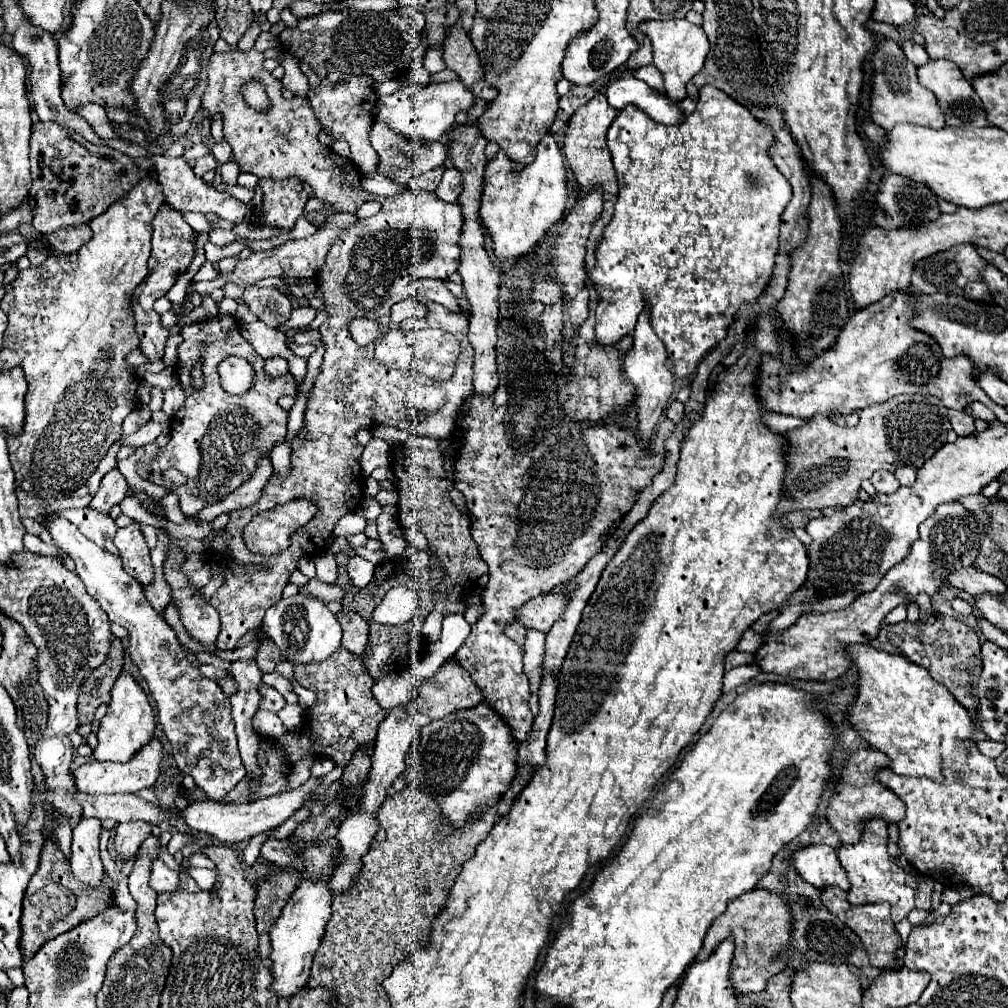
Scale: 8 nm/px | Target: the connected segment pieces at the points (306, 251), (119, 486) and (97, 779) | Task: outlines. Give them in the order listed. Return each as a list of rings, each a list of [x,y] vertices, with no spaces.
[[[336,214],[330,218],[328,222],[328,228],[322,228],[318,230],[314,236],[310,238],[304,238],[304,240],[288,240],[284,244],[280,244],[278,248],[274,250],[266,250],[266,252],[254,252],[250,254],[246,260],[238,260],[234,270],[230,274],[218,274],[216,280],[210,281],[197,281],[191,285],[191,289],[196,292],[200,292],[202,296],[210,296],[216,288],[224,288],[228,282],[236,284],[236,286],[252,286],[256,284],[258,280],[262,278],[268,278],[268,276],[292,276],[292,278],[312,278],[320,272],[324,260],[326,260],[326,254],[332,246],[332,240],[344,230],[348,228],[350,224],[354,224],[358,218],[354,214]]]
[[[118,468],[110,470],[102,482],[100,482],[100,490],[96,492],[96,496],[92,498],[90,502],[90,508],[102,512],[102,514],[108,514],[112,510],[114,504],[120,504],[124,498],[126,498],[126,492],[128,492],[128,484],[126,484],[126,478],[122,476],[122,472]]]
[[[152,738],[150,744],[146,744],[128,764],[114,764],[114,762],[98,762],[92,760],[88,764],[78,766],[74,774],[74,784],[76,790],[82,794],[90,796],[100,796],[100,794],[118,794],[118,792],[140,792],[144,788],[150,788],[158,776],[160,776],[160,764],[162,764],[162,744]]]

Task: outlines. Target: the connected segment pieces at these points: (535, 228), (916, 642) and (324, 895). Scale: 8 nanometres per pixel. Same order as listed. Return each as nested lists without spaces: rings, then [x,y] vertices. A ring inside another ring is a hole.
[[[546,134],[536,152],[536,160],[524,170],[514,172],[510,160],[504,152],[498,152],[494,160],[486,164],[484,172],[484,194],[480,218],[486,228],[486,234],[492,240],[492,264],[494,270],[504,276],[512,262],[518,262],[524,254],[530,254],[532,248],[544,238],[548,228],[552,228],[566,210],[568,186],[566,186],[566,166],[564,156],[552,134]]]
[[[932,614],[930,618],[926,618],[920,624],[912,624],[912,622],[900,622],[894,626],[884,626],[878,634],[880,642],[890,642],[894,646],[898,646],[902,650],[902,654],[912,660],[914,664],[926,668],[930,672],[930,676],[934,680],[938,680],[938,684],[944,684],[950,694],[970,712],[976,712],[978,706],[978,678],[982,672],[982,658],[980,658],[980,640],[976,636],[976,632],[952,618],[952,616],[944,616],[944,614]]]
[[[328,878],[318,880],[318,882],[312,882],[312,880],[300,882],[298,888],[294,890],[294,894],[290,896],[288,904],[284,906],[280,918],[270,928],[270,944],[272,944],[270,972],[274,976],[272,992],[278,998],[292,998],[308,982],[314,954],[318,950],[320,938],[324,934],[324,926],[330,920],[330,912],[332,912],[330,910],[332,896],[328,890],[328,882],[330,882]]]

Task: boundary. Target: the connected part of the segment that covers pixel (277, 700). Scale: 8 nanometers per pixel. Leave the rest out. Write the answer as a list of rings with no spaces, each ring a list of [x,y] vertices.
[[[262,684],[262,710],[270,710],[270,712],[278,712],[282,706],[286,704],[286,700],[282,700],[280,692],[268,684]]]

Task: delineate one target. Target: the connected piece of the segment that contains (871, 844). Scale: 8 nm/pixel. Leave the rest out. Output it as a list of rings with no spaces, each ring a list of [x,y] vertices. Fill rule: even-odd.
[[[872,818],[866,820],[864,834],[860,842],[850,844],[850,846],[840,846],[838,848],[838,860],[842,868],[846,870],[846,876],[850,880],[850,890],[846,892],[846,900],[854,906],[864,906],[864,904],[880,904],[888,902],[890,908],[890,918],[894,924],[904,920],[910,910],[914,910],[914,888],[906,886],[904,870],[890,858],[888,854],[888,824],[882,818]]]

